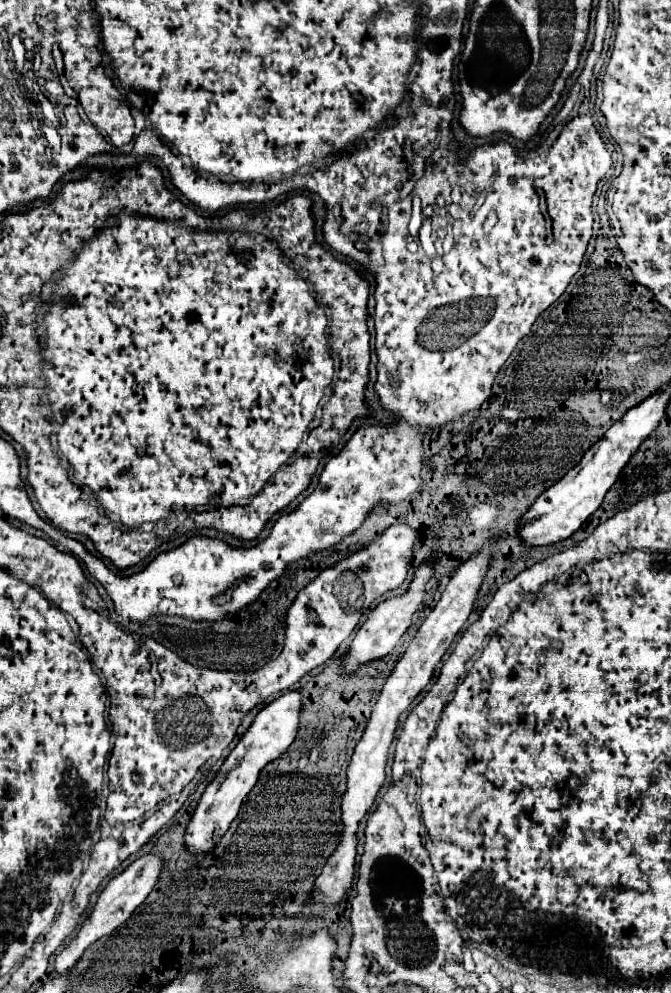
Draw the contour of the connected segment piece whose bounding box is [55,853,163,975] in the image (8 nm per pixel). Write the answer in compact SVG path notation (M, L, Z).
M149 853L149 855L143 855L143 857L139 857L137 861L133 861L123 873L115 875L115 877L107 883L107 887L99 893L97 903L93 905L89 917L87 917L85 923L81 925L77 937L55 957L55 975L61 975L61 973L71 971L71 969L75 967L75 963L83 957L83 953L85 953L87 947L91 947L97 939L105 937L107 933L115 931L119 925L123 925L123 923L131 917L131 913L133 913L133 911L147 899L147 895L151 893L153 885L155 885L157 879L159 879L161 867L163 867L163 857L161 857L159 853Z

